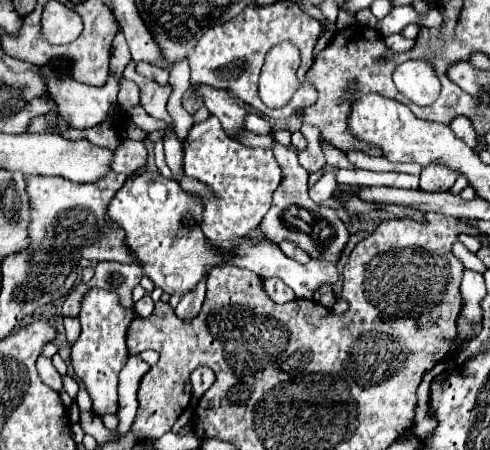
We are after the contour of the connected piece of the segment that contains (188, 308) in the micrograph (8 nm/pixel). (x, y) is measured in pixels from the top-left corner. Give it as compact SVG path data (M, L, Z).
M206 283L196 285L196 289L192 289L192 293L186 293L186 297L180 299L178 307L176 307L176 315L182 321L192 321L204 303L204 293L206 293Z

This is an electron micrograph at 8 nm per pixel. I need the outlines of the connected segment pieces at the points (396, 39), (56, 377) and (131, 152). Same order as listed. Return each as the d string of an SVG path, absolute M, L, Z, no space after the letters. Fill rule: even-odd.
M388 35L386 39L384 39L384 43L386 43L386 47L392 51L392 53L406 53L406 51L410 51L414 45L416 45L416 39L404 39L402 35Z
M40 355L36 361L36 368L40 378L50 389L56 389L56 391L62 391L62 379L60 379L60 373L54 369L50 358Z
M126 139L124 145L114 151L112 171L124 173L124 175L132 175L144 163L146 163L146 147L144 147L144 143Z

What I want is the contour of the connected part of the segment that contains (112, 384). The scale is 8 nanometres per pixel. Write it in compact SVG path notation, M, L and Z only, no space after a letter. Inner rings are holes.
M90 289L80 303L78 313L82 333L72 347L72 367L76 377L84 383L88 395L94 401L94 413L106 415L116 413L118 409L118 373L128 361L128 347L126 347L126 331L134 319L130 309L120 307L118 293L104 291L104 289Z

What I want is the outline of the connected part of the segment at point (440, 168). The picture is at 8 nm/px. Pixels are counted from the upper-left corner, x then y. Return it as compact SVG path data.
M430 163L422 169L420 189L424 191L448 191L458 177L456 169L450 169L442 163Z

